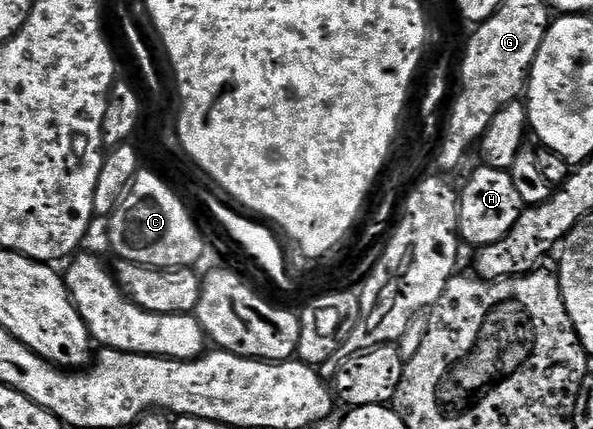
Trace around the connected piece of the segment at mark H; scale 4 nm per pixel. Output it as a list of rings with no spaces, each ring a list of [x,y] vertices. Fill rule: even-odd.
[[[478,166],[478,169],[467,178],[466,185],[461,185],[460,188],[458,198],[459,237],[461,237],[465,243],[467,240],[468,243],[474,244],[473,247],[475,249],[488,246],[492,242],[500,242],[500,238],[504,238],[504,234],[508,234],[508,230],[512,230],[512,226],[516,226],[516,218],[520,218],[523,207],[524,205],[520,198],[520,193],[516,191],[516,186],[512,183],[509,172]]]

